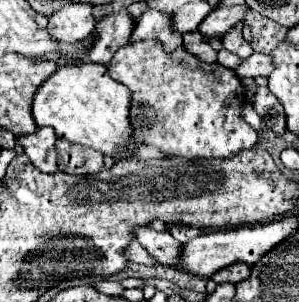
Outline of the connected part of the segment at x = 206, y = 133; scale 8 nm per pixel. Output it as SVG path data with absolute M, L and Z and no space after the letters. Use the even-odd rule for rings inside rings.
M156 39L126 45L116 51L108 73L118 83L132 91L130 121L134 125L136 143L146 143L162 149L168 157L232 157L242 149L254 147L258 141L256 131L240 117L244 105L244 87L232 69L220 63L202 63L198 57L186 53L182 47L174 53L166 53Z

